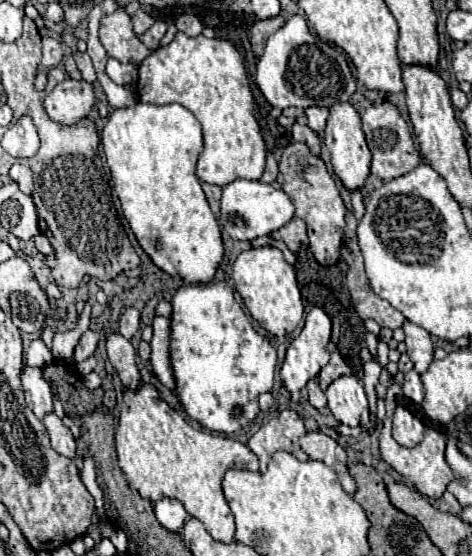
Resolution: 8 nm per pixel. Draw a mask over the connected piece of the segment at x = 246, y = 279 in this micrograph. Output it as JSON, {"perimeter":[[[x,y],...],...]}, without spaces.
{"perimeter":[[[258,247],[258,249],[248,249],[238,255],[234,267],[232,267],[232,277],[238,293],[244,299],[246,309],[250,315],[264,327],[270,335],[284,337],[290,335],[302,315],[304,315],[304,305],[302,305],[302,295],[298,291],[296,283],[296,273],[290,263],[282,257],[282,251],[276,247]]]}

